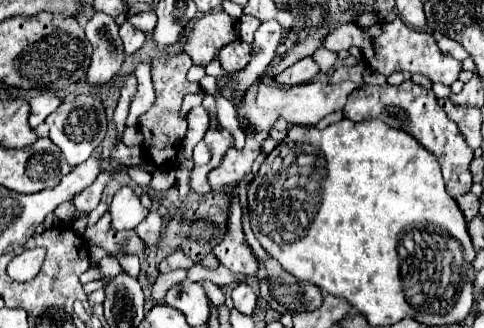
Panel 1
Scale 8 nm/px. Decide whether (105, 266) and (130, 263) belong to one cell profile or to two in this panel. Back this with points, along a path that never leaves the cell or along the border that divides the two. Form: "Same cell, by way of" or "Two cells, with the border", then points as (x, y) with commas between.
Two cells, with the border (114, 257), (121, 265), (121, 268), (123, 268), (123, 272)

